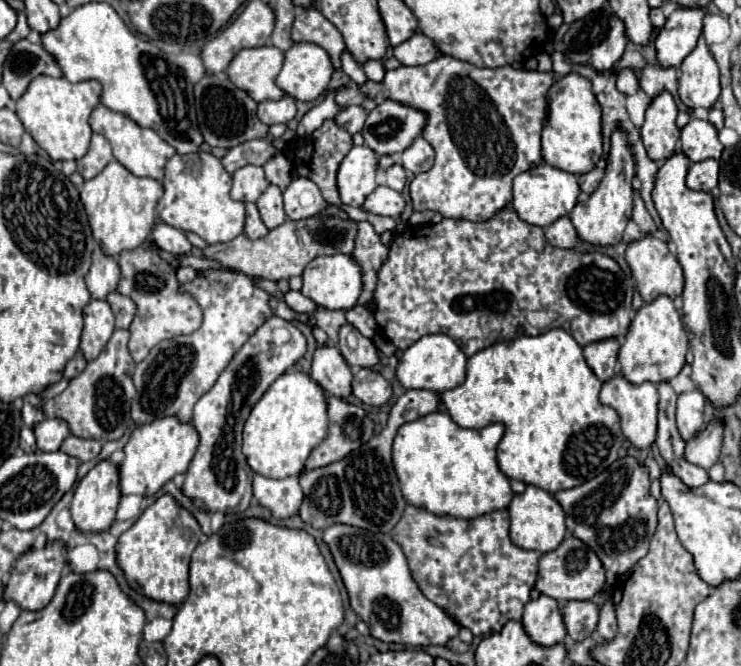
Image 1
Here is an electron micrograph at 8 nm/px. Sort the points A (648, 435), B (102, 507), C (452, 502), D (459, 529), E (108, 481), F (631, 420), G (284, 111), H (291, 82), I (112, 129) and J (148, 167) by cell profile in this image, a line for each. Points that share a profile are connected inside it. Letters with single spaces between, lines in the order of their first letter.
A F
B E
C
D
G
H
I J

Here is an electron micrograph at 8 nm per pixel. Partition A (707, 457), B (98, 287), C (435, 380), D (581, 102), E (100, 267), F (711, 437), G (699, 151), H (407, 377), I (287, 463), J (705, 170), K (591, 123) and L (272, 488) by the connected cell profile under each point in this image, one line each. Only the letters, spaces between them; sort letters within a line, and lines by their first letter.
A F
B E
C H
D K
G
I
J
L

